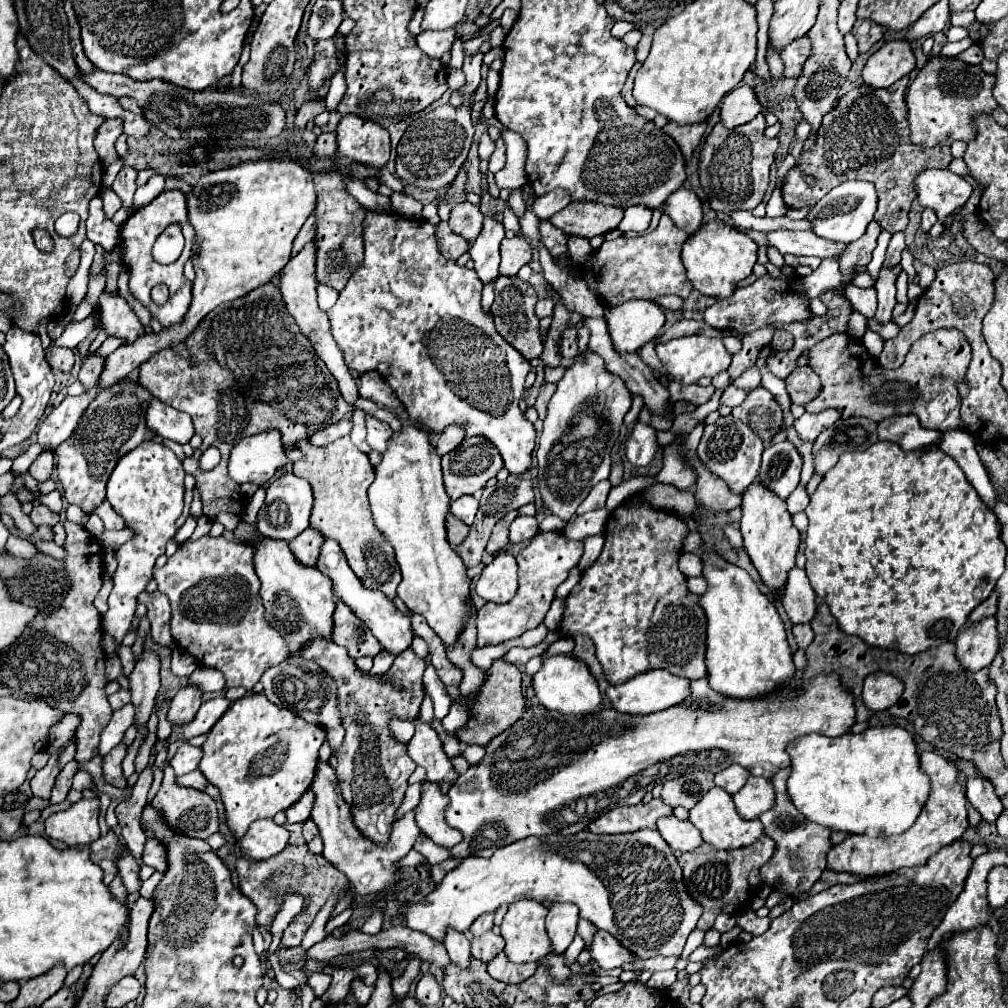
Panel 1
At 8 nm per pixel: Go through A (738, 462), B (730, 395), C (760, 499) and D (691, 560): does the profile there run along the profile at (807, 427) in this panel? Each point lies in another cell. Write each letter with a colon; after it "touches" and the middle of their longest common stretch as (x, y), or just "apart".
A: apart
B: apart
C: apart
D: apart

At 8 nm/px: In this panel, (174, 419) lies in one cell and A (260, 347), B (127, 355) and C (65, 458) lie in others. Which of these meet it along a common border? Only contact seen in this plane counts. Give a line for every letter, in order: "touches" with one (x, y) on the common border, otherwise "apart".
A: touches (177, 410)
B: apart
C: touches (145, 417)

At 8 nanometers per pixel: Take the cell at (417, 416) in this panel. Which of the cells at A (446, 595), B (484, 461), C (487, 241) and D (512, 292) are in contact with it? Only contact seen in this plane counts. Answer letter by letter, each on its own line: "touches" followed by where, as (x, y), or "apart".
A: touches (419, 427)
B: touches (491, 444)
C: touches (478, 276)
D: touches (505, 339)

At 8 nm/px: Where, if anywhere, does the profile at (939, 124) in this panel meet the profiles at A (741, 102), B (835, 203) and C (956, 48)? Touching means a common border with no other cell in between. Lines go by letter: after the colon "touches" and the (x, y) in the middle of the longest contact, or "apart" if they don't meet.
A: apart
B: apart
C: touches (948, 55)

